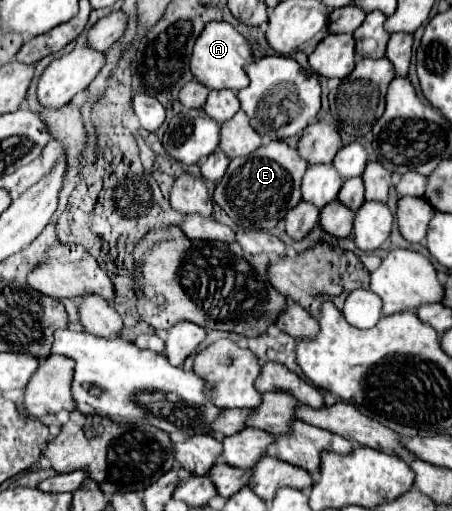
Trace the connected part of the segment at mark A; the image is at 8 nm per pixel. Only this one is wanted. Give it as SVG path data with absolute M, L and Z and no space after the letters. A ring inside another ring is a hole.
M210 22L198 36L194 44L194 52L190 58L190 68L194 78L204 84L210 90L220 90L220 88L230 88L230 90L242 90L248 86L248 76L244 72L244 66L254 60L252 48L248 40L228 22Z

